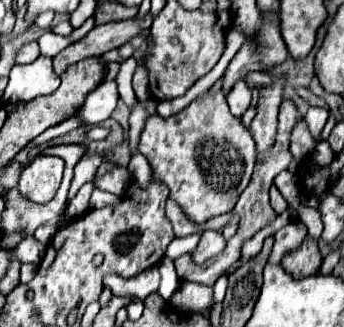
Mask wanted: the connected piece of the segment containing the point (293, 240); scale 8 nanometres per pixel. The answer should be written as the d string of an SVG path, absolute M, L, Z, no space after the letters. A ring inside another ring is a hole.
M294 218L292 222L288 222L282 230L278 230L274 234L274 248L270 252L268 262L270 264L282 264L282 258L286 256L286 252L294 252L300 244L302 238L306 238L306 224L302 224L300 218Z

